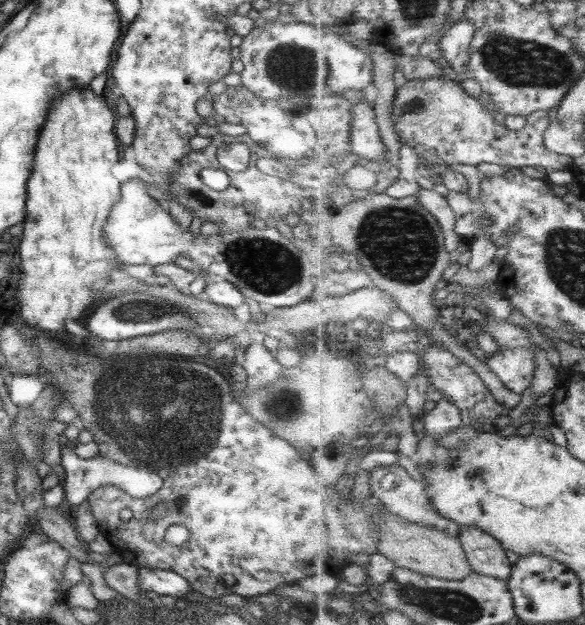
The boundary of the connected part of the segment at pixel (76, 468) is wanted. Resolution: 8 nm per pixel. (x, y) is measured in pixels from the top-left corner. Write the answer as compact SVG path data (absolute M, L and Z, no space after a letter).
M59 443L60 462L64 469L63 498L64 504L79 505L95 488L100 485L112 485L123 490L132 498L144 498L154 494L160 487L162 479L146 468L137 466L122 466L113 460L107 460L101 456L84 459L79 457L72 449L68 449L66 444Z

